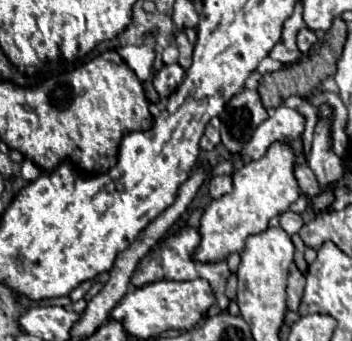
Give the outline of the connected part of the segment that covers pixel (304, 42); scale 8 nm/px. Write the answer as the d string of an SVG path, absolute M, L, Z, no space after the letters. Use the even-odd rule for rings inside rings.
M310 28L300 30L300 34L298 34L298 50L300 52L308 52L312 48L312 44L316 44L316 42L318 42L318 36L314 30L310 30Z

